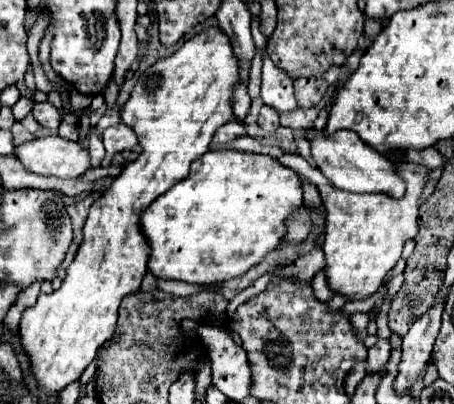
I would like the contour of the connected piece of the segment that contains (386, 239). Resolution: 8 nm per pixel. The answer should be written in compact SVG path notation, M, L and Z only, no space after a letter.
M287 154L281 156L279 162L297 170L321 190L321 198L327 208L327 232L323 244L323 252L327 258L325 274L331 288L347 296L349 300L363 300L371 296L383 284L385 274L401 258L405 242L415 238L419 230L419 198L423 194L425 184L429 182L431 170L419 168L419 164L413 162L401 162L397 166L397 174L403 178L407 190L401 198L393 198L387 194L353 194L337 190L325 178L317 178L317 168L301 156Z

